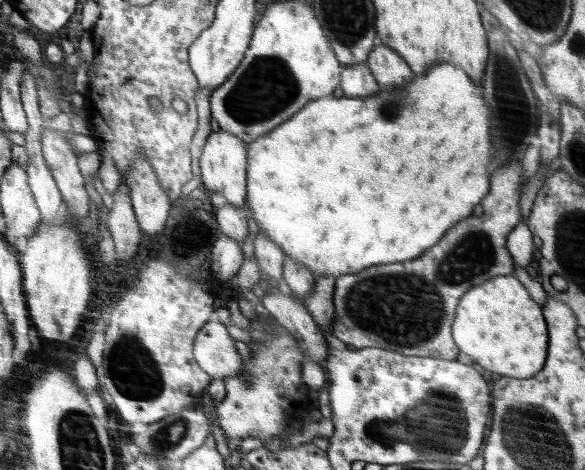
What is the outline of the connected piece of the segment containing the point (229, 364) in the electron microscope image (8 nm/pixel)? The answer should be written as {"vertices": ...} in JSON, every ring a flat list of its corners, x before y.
{"vertices":[[215,319,198,332,193,357,197,365,215,379,239,375,242,358,234,342,226,325]]}

